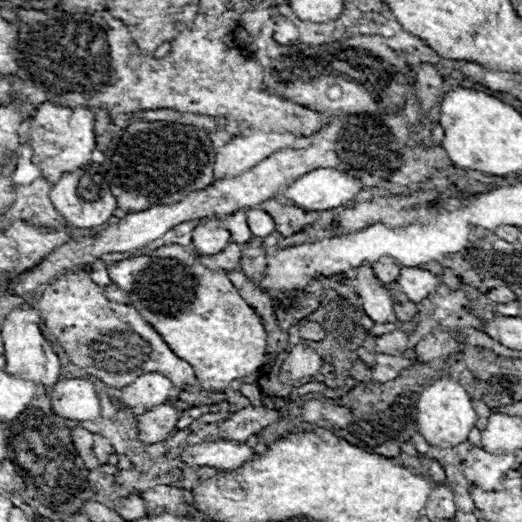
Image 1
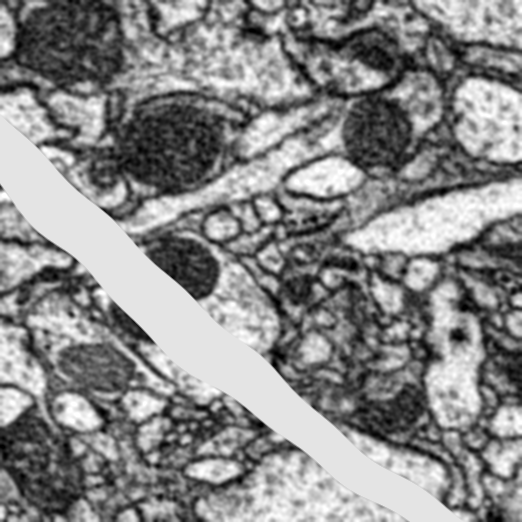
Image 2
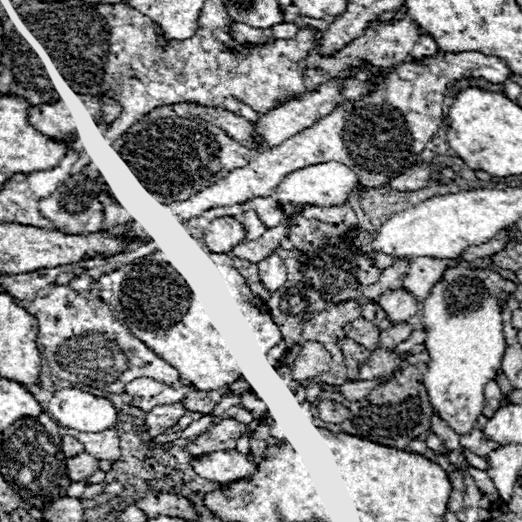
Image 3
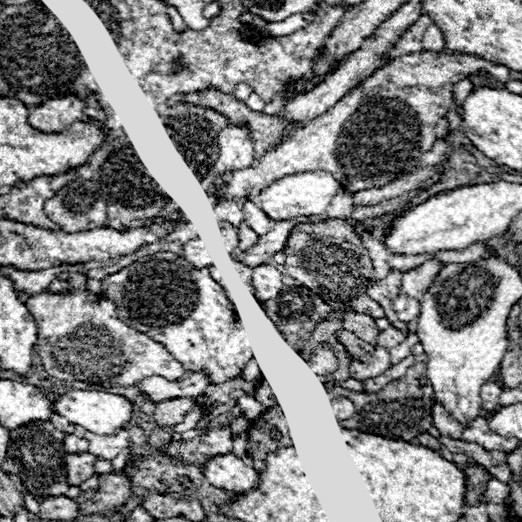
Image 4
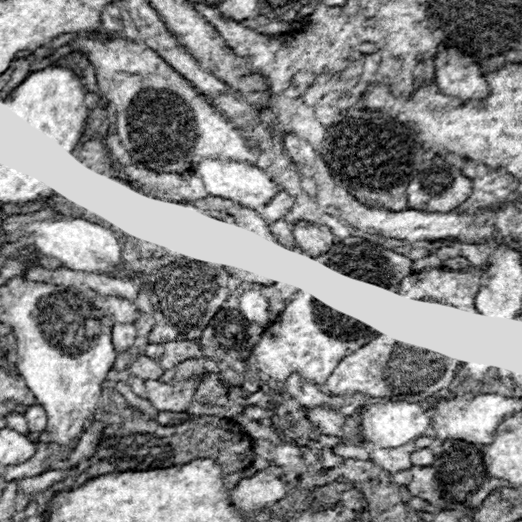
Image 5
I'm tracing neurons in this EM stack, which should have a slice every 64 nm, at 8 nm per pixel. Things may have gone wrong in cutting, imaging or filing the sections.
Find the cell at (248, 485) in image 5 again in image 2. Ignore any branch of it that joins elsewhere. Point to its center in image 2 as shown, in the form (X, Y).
(217, 471)

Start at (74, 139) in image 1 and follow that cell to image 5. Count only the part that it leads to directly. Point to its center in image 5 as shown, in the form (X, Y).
(456, 73)

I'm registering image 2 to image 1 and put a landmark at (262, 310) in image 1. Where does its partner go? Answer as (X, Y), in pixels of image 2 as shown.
(276, 294)

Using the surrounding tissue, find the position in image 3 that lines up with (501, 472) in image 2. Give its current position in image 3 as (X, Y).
(494, 482)

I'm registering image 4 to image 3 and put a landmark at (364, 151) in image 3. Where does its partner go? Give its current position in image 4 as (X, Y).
(359, 155)

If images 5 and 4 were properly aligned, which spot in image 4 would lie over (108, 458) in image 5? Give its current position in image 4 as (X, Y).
(419, 427)

